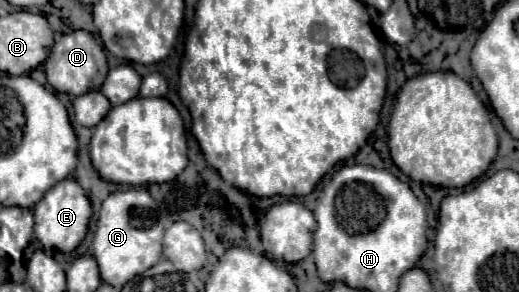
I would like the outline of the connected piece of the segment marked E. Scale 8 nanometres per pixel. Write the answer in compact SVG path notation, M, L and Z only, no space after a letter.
M65 178L65 182L59 182L57 186L53 186L53 190L45 192L45 198L41 198L37 206L33 206L33 216L35 216L35 236L45 250L55 248L61 252L73 252L87 234L91 204L89 198L85 196L85 190L73 178Z

